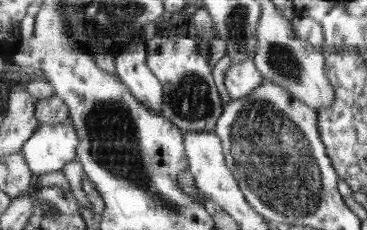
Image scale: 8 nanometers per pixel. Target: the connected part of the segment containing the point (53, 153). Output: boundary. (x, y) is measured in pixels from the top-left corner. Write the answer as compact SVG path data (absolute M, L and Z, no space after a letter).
M73 120L40 124L39 128L20 152L37 176L62 171L62 167L74 161L78 146L81 145Z

